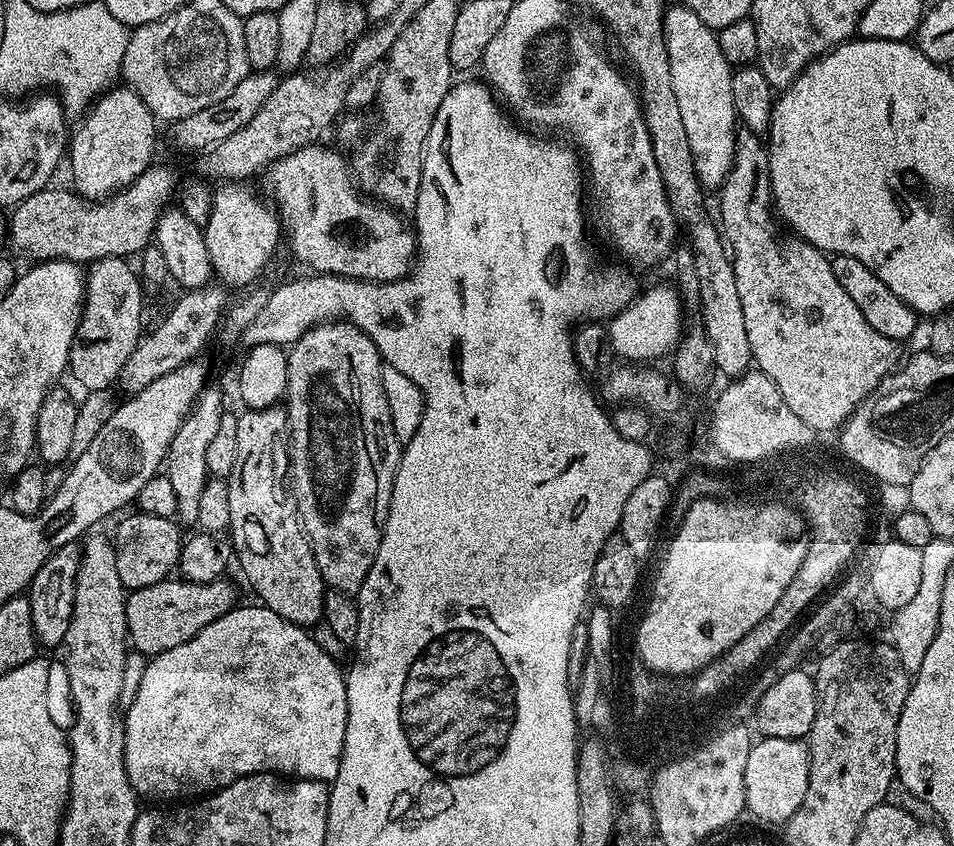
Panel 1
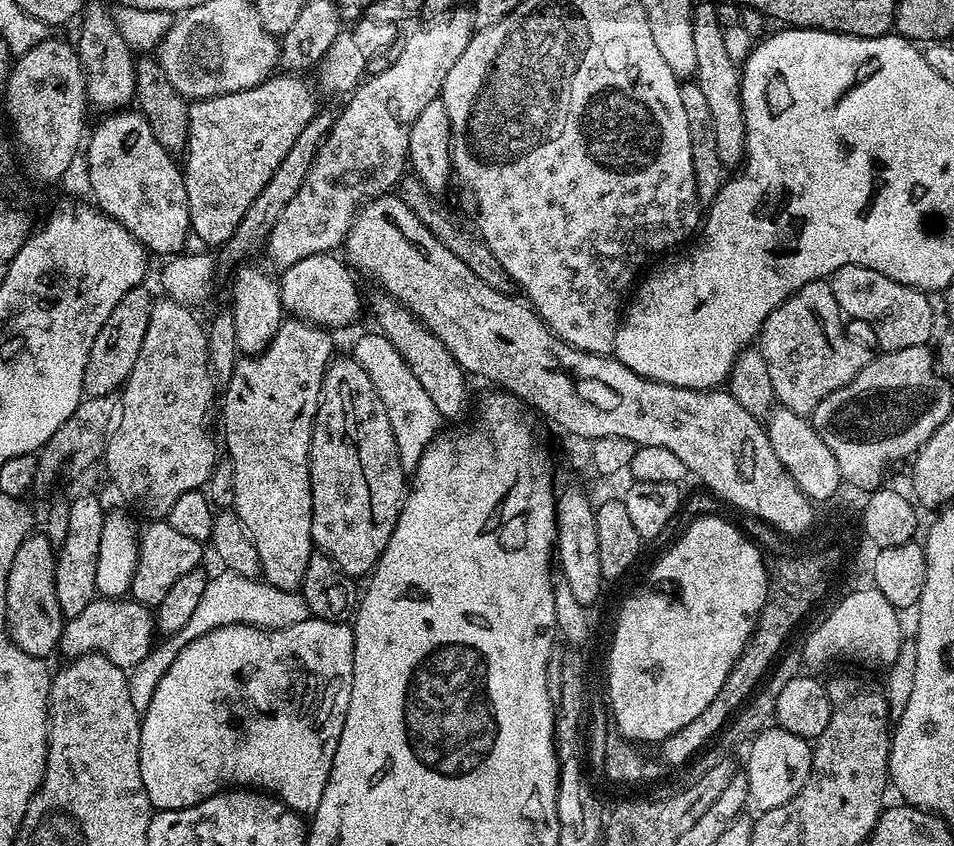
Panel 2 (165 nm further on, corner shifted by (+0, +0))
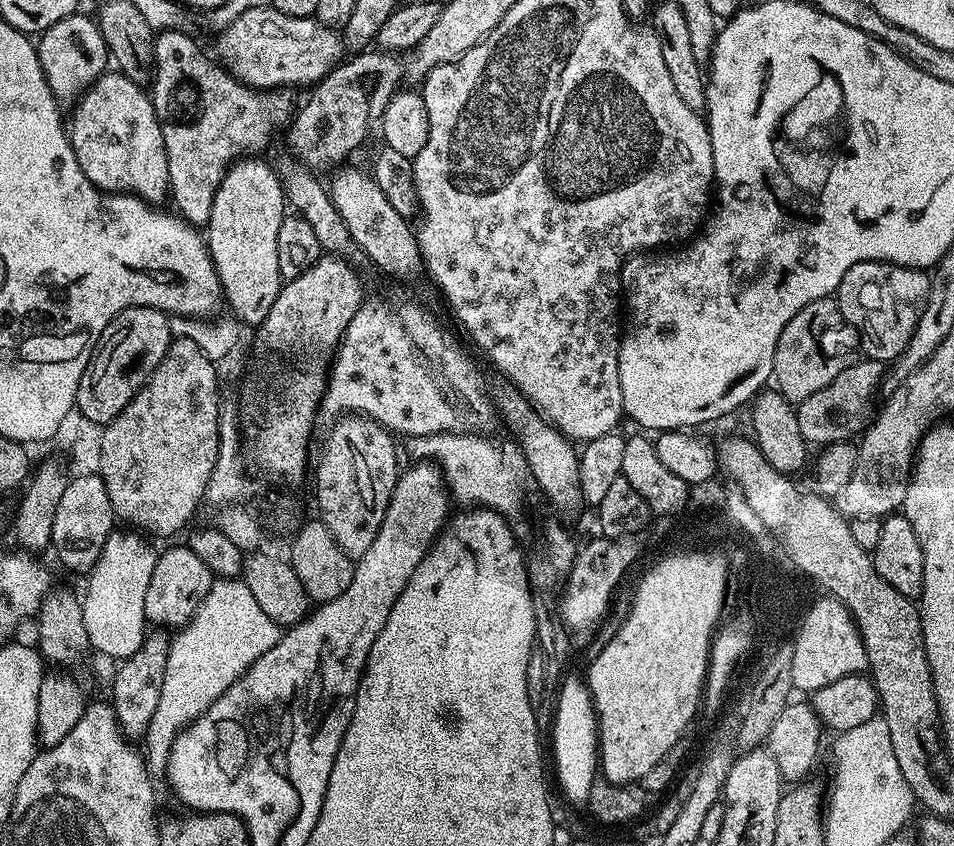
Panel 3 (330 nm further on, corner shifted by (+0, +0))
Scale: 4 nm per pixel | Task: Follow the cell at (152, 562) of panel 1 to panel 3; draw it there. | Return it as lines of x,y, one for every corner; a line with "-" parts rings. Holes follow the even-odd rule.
187,546
161,551
156,558
154,574
150,574
150,586
146,586
145,621
164,630
183,628
198,610
202,598
206,598
213,579
206,562
202,562
202,558
198,558
198,554

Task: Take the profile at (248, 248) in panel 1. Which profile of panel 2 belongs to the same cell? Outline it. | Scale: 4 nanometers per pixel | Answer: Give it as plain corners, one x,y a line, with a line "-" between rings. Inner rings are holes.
300,74
279,75
271,75
258,86
241,92
193,100
188,104
188,142
182,156
182,171
190,214
190,232
204,244
219,246
230,238
230,234
234,234
238,222
242,222
246,210
250,210
254,198
262,194
274,170
282,166
282,158
290,154
290,146
298,142
298,134
302,134
302,130
306,130
306,126
316,117
318,105
312,97
313,85
308,85

